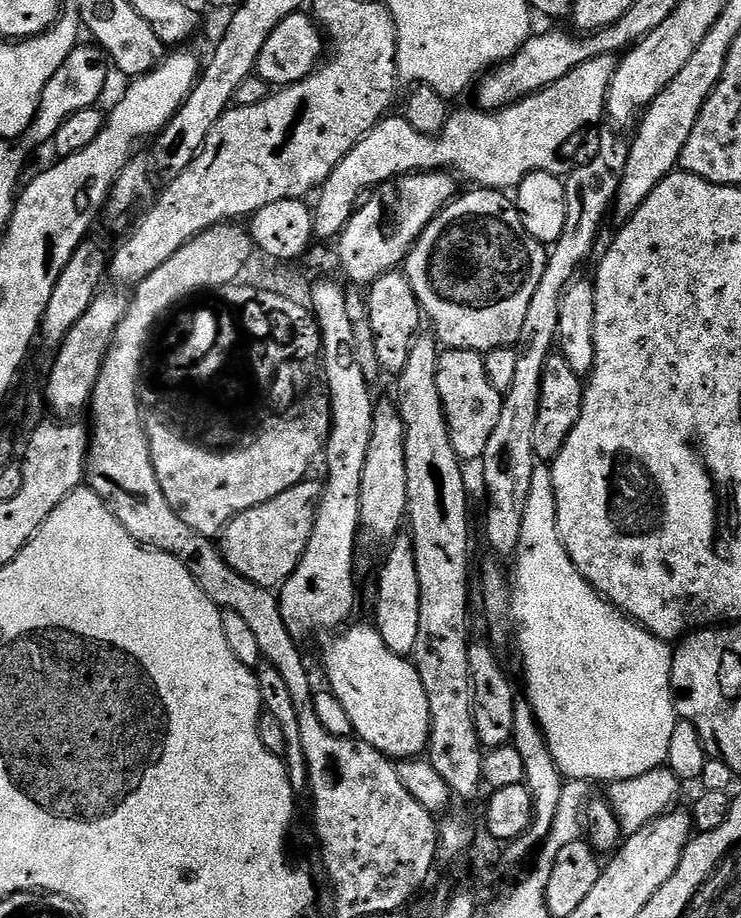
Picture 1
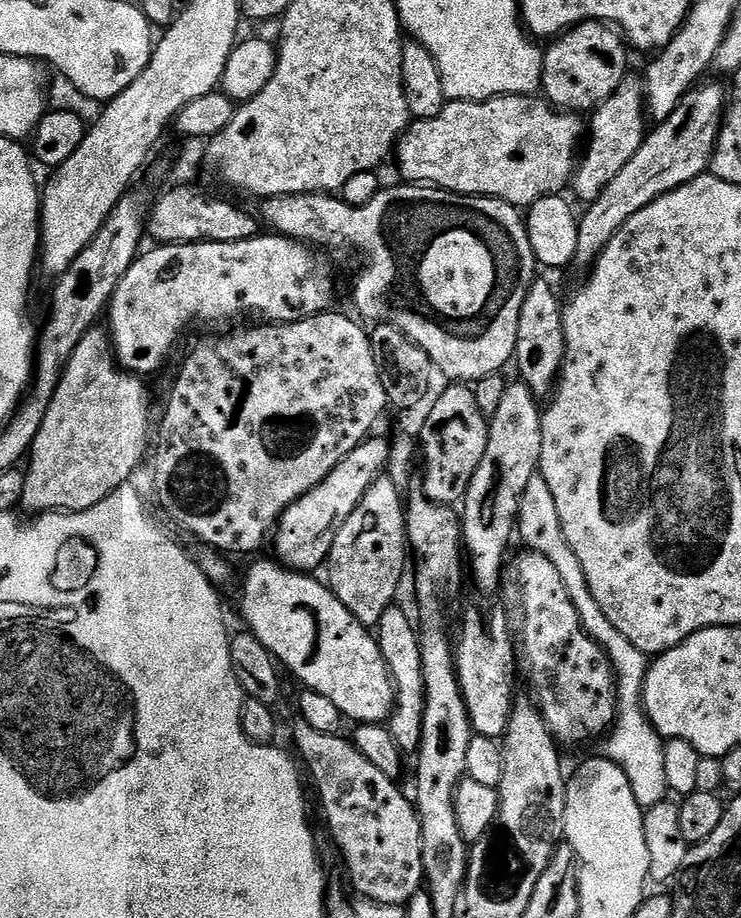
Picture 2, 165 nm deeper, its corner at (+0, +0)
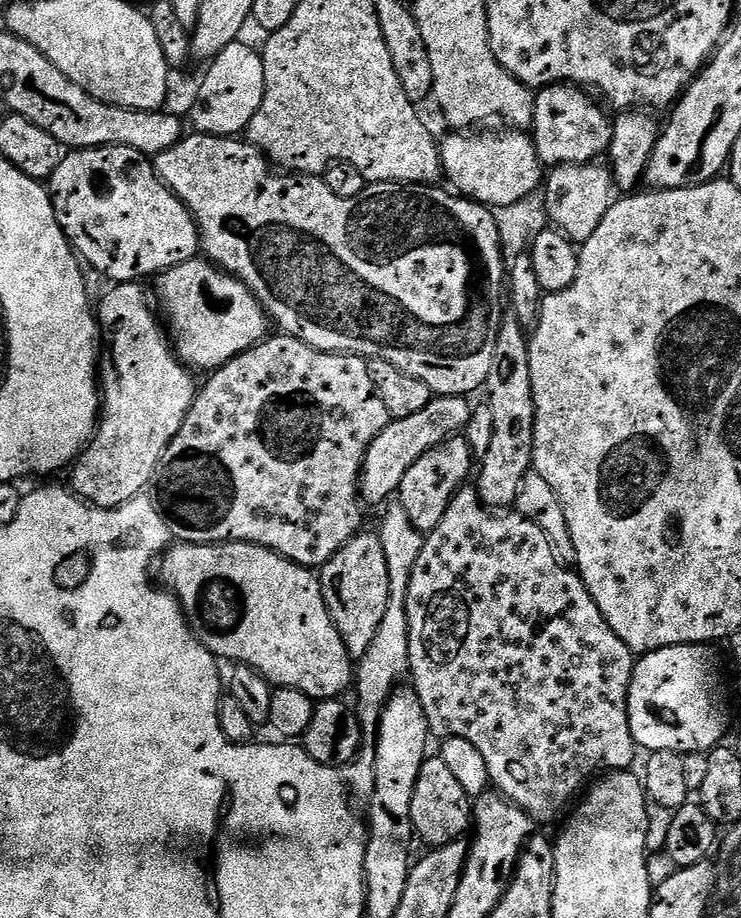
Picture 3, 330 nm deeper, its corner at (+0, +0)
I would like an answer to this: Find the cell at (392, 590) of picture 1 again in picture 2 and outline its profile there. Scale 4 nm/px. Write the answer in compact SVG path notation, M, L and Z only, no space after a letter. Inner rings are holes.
M393 606L386 610L386 614L382 614L382 618L374 626L374 635L392 676L392 688L396 692L396 701L392 703L392 714L386 721L386 727L401 753L412 754L420 747L424 717L424 679L418 628L413 617L411 620L399 606Z

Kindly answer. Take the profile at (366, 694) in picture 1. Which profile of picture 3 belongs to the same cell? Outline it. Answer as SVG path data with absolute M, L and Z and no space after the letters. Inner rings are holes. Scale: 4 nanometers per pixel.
M176 542L163 553L158 564L158 572L164 575L163 583L174 593L180 601L180 607L184 610L184 615L188 617L188 624L192 627L196 637L201 640L211 652L221 661L232 660L236 664L249 664L254 670L258 670L268 679L269 684L276 688L293 688L302 690L313 702L322 700L335 700L343 697L347 688L351 689L354 684L354 660L348 654L348 647L342 642L342 634L338 634L338 626L330 618L330 610L322 598L322 590L317 573L311 568L303 568L300 564L295 564L293 560L287 560L284 556L279 556L277 552L272 552L269 548L263 548L257 544L237 544L229 542L226 544L185 544Z

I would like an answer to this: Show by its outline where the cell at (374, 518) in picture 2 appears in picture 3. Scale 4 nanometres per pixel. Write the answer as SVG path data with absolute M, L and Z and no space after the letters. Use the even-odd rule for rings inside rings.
M368 531L357 532L318 572L322 598L330 610L330 618L334 626L338 626L338 634L342 634L342 642L353 658L362 657L366 650L370 650L370 642L374 642L374 634L378 634L378 626L382 626L390 602L390 570L386 570L386 553L382 550L379 535Z

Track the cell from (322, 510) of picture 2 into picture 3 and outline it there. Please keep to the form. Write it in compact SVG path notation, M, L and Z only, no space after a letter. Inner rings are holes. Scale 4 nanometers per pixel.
M436 396L418 414L410 418L392 420L370 446L364 459L364 470L360 474L360 494L365 505L391 501L400 491L406 470L422 458L434 446L438 446L449 436L463 433L464 427L473 423L472 408L463 396Z

